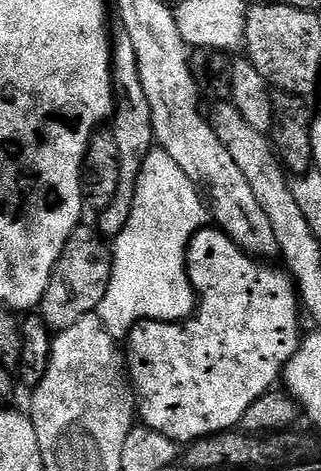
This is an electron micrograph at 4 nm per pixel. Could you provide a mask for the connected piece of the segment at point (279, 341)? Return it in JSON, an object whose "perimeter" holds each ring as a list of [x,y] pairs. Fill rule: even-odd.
{"perimeter":[[[207,225],[201,231],[191,237],[187,246],[186,269],[190,283],[196,292],[196,306],[194,314],[188,319],[177,323],[159,323],[157,321],[147,321],[137,323],[130,331],[124,343],[124,358],[128,368],[128,378],[130,386],[134,392],[136,400],[136,415],[145,426],[150,427],[156,433],[164,433],[164,437],[171,439],[173,443],[179,445],[189,445],[195,443],[197,439],[203,439],[209,435],[218,435],[221,431],[229,431],[237,428],[242,422],[244,412],[248,410],[248,405],[256,401],[266,391],[279,382],[280,376],[286,370],[286,363],[294,355],[300,342],[298,335],[298,315],[300,316],[300,300],[294,286],[294,280],[290,278],[285,270],[273,271],[271,264],[266,261],[259,261],[253,255],[246,253],[244,248],[240,248],[223,232]]]}

